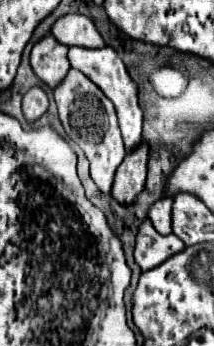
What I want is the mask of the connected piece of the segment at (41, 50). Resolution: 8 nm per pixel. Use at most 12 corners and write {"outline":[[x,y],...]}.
{"outline":[[45,35],[33,45],[35,75],[55,89],[69,71],[67,47]]}

